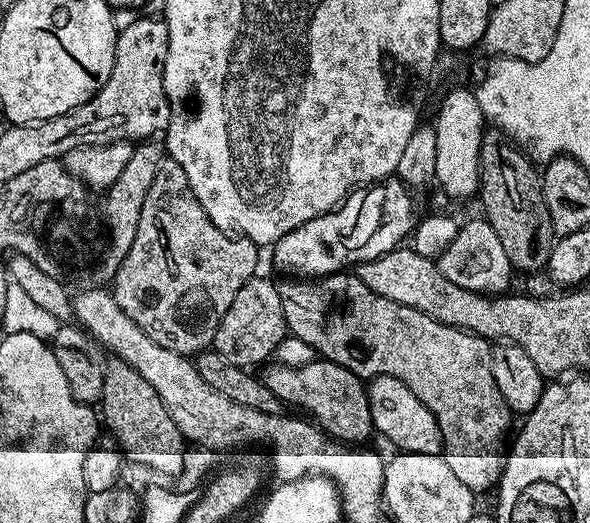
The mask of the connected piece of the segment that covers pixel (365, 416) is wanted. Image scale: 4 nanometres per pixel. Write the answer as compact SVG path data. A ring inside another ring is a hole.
M315 358L310 364L298 368L276 367L264 374L264 383L277 395L282 405L294 404L295 407L302 408L306 412L304 415L326 437L349 446L361 446L369 435L374 435L366 381L351 369L324 358Z

